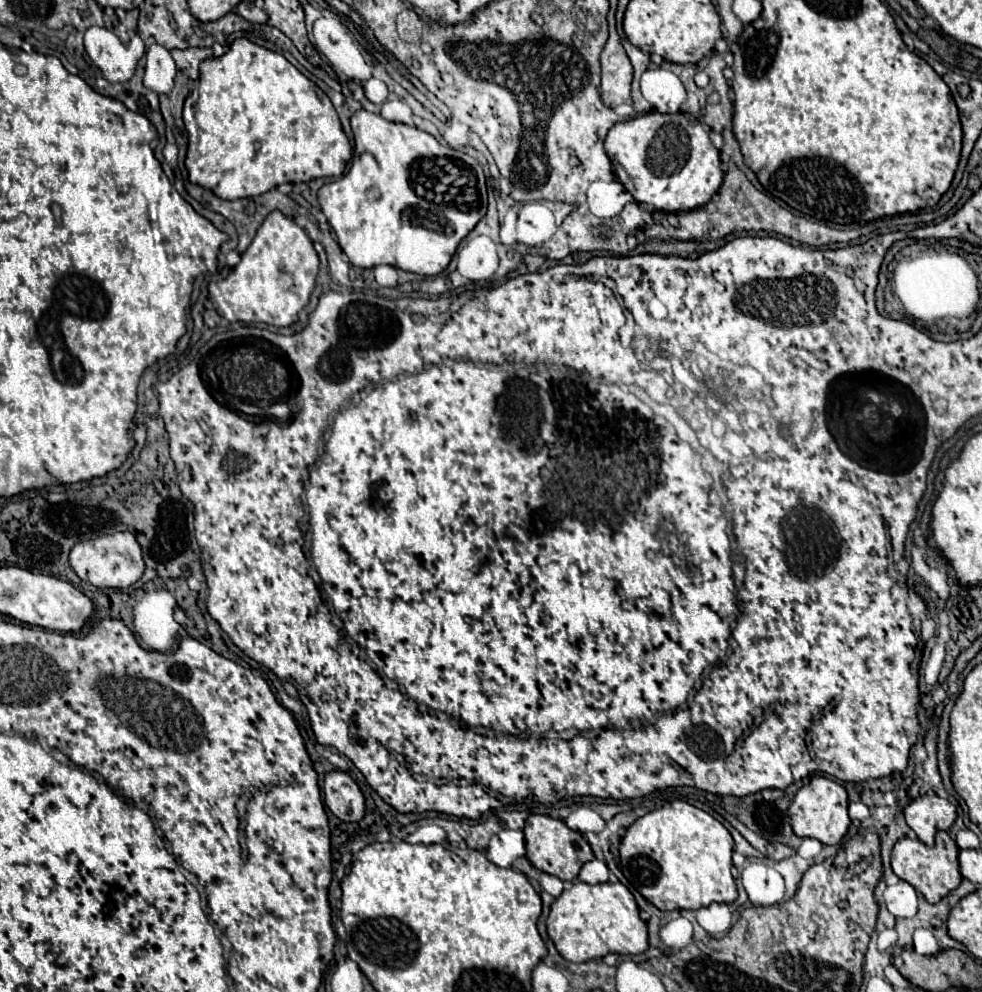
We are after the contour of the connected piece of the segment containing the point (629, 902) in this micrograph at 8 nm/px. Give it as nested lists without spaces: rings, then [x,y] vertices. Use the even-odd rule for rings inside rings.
[[[574,881],[552,903],[548,921],[548,937],[554,941],[556,951],[572,963],[604,957],[606,953],[636,955],[648,949],[648,929],[638,915],[634,895],[622,883],[588,885]]]

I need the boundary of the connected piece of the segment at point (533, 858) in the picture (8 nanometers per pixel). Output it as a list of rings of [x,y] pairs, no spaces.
[[[530,815],[526,819],[524,837],[526,837],[526,857],[528,857],[528,861],[536,869],[540,869],[548,875],[554,875],[562,881],[574,881],[578,877],[582,865],[586,861],[594,859],[590,843],[586,841],[586,837],[582,833],[568,829],[564,821],[552,819],[548,815]]]

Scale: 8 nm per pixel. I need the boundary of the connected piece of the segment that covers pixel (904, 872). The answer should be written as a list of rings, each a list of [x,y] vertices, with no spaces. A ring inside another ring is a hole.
[[[946,831],[936,833],[932,847],[924,845],[920,839],[902,837],[892,849],[892,869],[900,879],[908,881],[916,891],[920,891],[928,903],[938,903],[962,881],[960,867],[958,867],[958,847],[950,837],[950,833]]]

